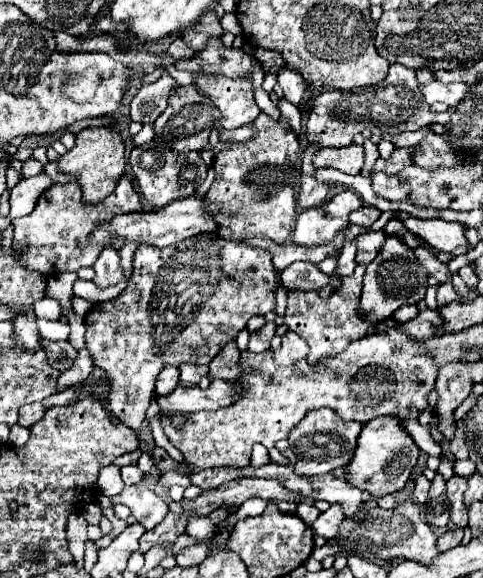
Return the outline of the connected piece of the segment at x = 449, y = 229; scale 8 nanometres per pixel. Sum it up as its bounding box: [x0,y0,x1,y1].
[345,211,467,253]

